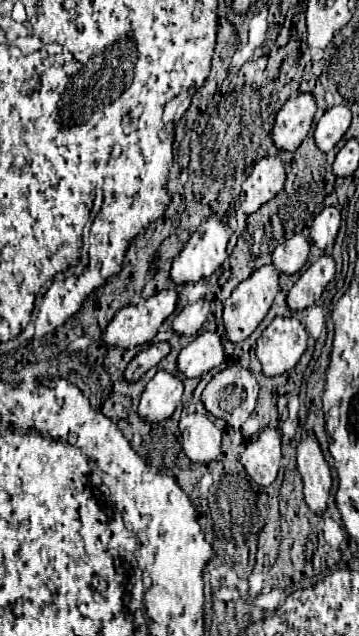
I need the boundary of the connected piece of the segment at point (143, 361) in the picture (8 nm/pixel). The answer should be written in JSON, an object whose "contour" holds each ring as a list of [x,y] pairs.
{"contour":[[[157,342],[157,344],[151,344],[147,350],[139,352],[129,364],[127,364],[127,370],[123,372],[123,378],[127,382],[137,382],[149,368],[157,366],[161,358],[165,358],[169,354],[171,346],[167,342]]]}

